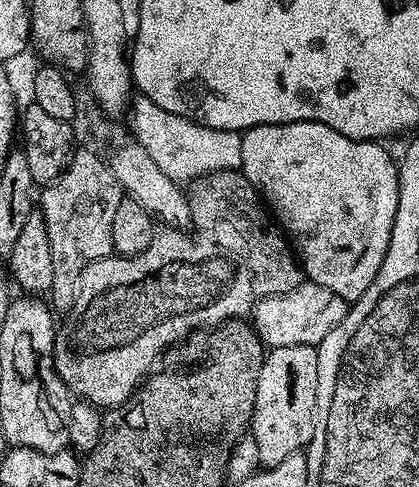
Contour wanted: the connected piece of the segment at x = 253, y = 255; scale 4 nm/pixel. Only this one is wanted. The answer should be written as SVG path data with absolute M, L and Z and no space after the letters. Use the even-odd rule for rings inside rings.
M217 170L207 174L205 178L197 179L190 188L191 190L188 190L190 221L192 229L194 228L194 235L191 238L184 234L186 232L178 228L159 229L148 244L148 248L144 248L144 252L129 256L109 256L88 263L79 278L78 295L75 303L72 304L69 313L61 319L54 335L54 366L57 368L59 376L64 380L66 387L70 390L71 395L77 396L81 401L90 403L91 406L109 408L127 402L143 379L151 373L152 367L155 365L153 362L157 358L159 361L171 346L181 342L193 330L218 326L229 318L245 319L253 311L254 304L261 298L267 298L273 294L283 294L292 288L301 286L304 281L302 267L293 249L288 245L285 233L272 221L271 215L268 213L258 191L254 189L254 185L238 170Z

